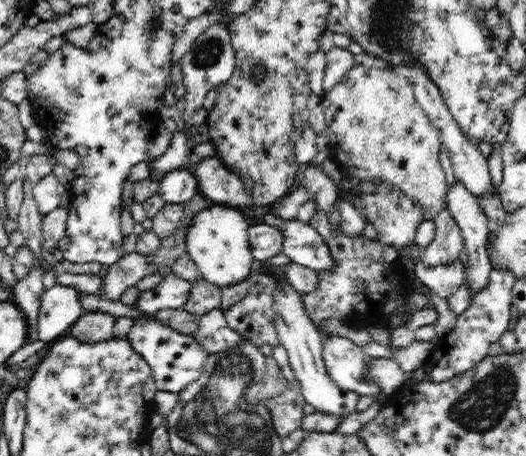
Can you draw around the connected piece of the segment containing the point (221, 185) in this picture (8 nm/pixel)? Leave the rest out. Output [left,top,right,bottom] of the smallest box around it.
[192,156,253,208]

